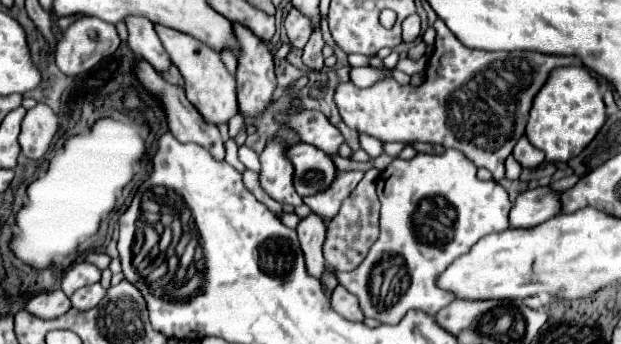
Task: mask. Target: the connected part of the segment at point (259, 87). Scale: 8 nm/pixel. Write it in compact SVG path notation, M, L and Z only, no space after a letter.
M232 24L234 26L234 36L238 40L238 46L240 46L240 56L238 56L238 70L236 70L236 82L238 82L238 106L240 106L240 112L248 118L252 114L258 114L262 112L268 102L270 102L270 96L276 88L276 76L274 76L274 60L272 60L272 54L268 50L268 46L252 34L252 30L248 30L246 26L242 24Z

